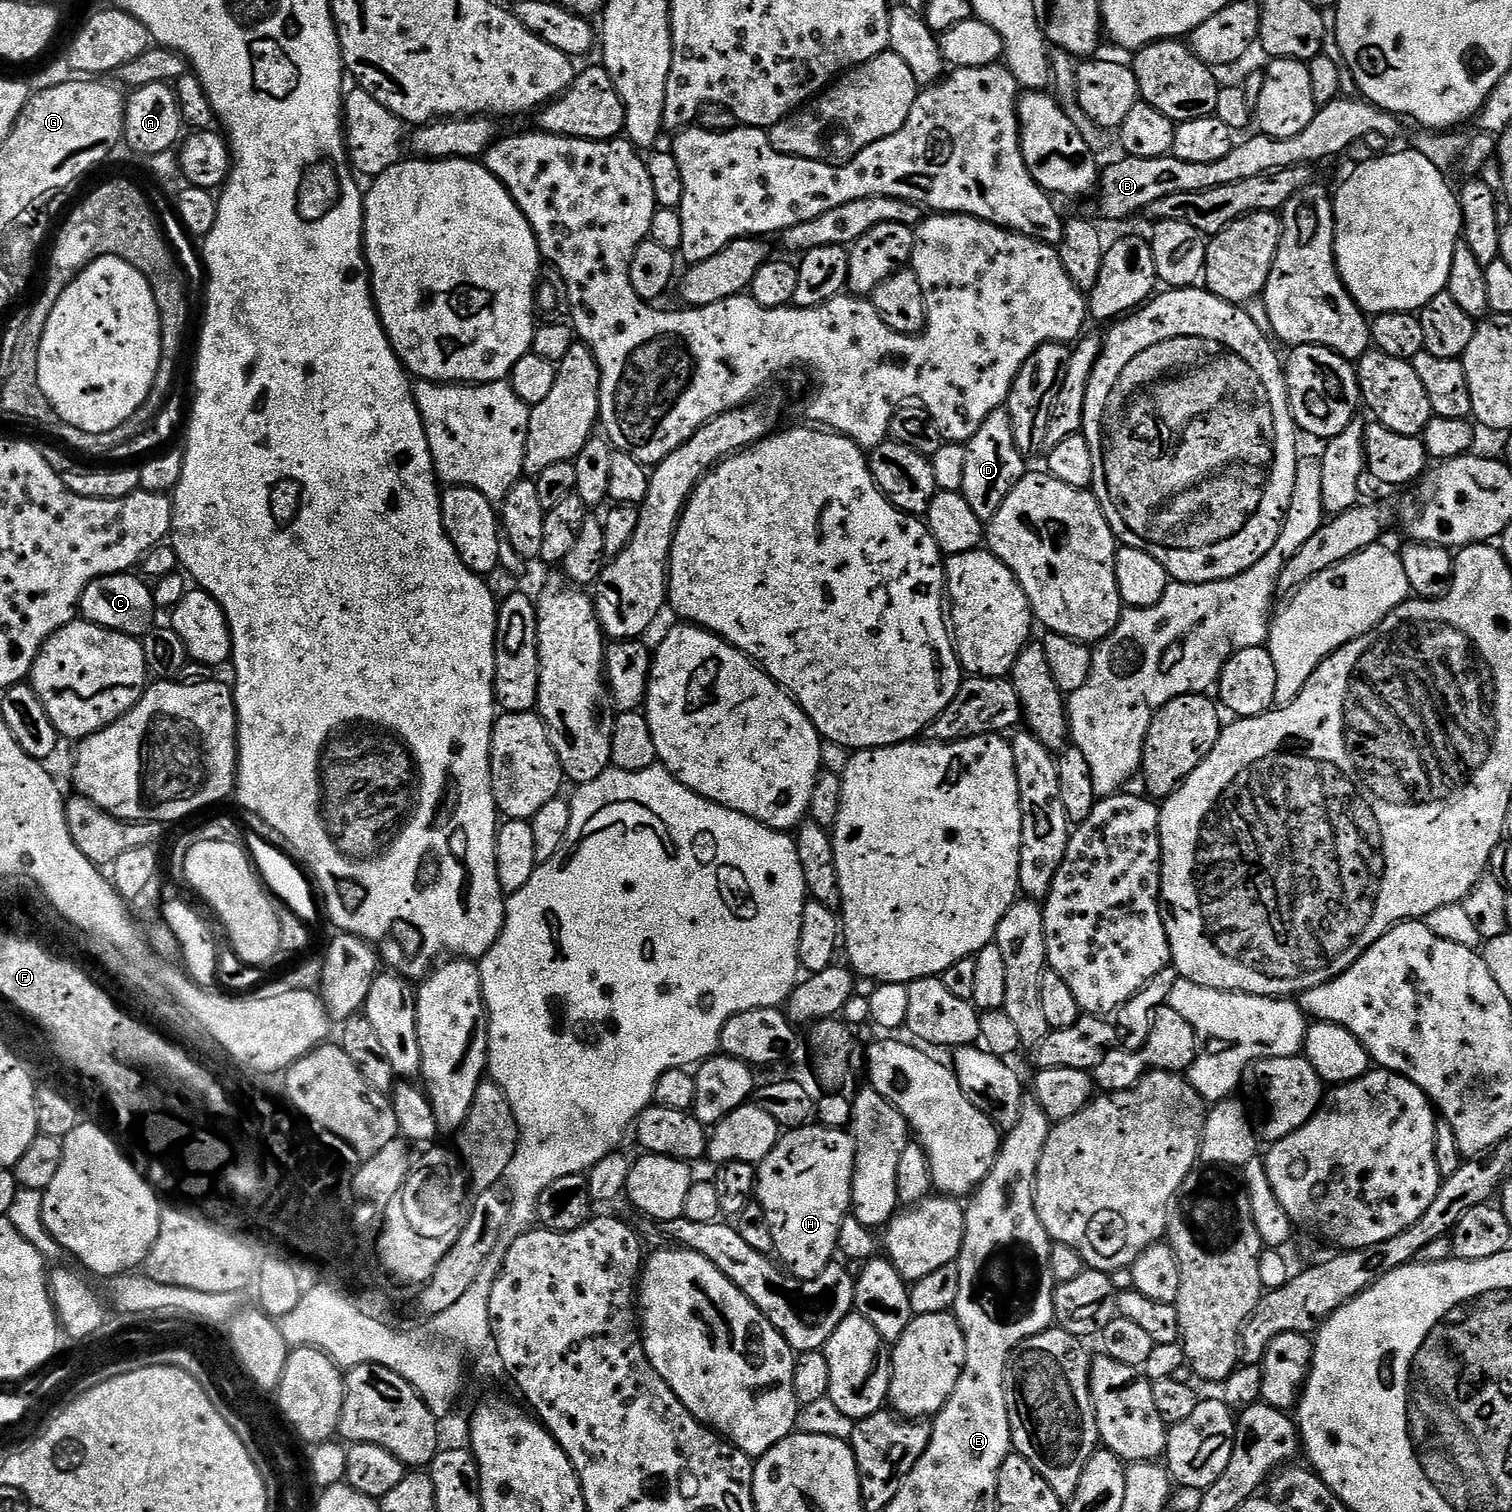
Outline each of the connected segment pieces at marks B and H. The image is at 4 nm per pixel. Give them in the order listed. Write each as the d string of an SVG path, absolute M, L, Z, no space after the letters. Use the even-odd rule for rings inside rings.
M1337 98L1324 107L1317 107L1314 122L1294 138L1274 138L1255 134L1249 140L1237 143L1218 162L1186 162L1175 154L1162 158L1134 158L1124 156L1116 160L1098 176L1100 192L1100 212L1108 220L1124 220L1135 212L1143 213L1154 202L1170 198L1170 194L1186 194L1214 190L1218 186L1230 186L1230 182L1242 182L1246 178L1258 178L1258 174L1273 172L1279 168L1296 168L1299 164L1316 166L1319 160L1328 160L1339 152L1347 150L1351 144L1359 145L1369 133L1379 133L1396 138L1400 132L1401 121L1386 110L1369 104L1363 98L1344 100Z
M801 1126L785 1131L774 1150L770 1150L768 1157L756 1168L754 1196L765 1210L766 1222L774 1238L775 1255L789 1276L797 1280L816 1280L818 1274L833 1263L838 1252L840 1227L845 1216L852 1212L855 1156L855 1142L845 1129Z

